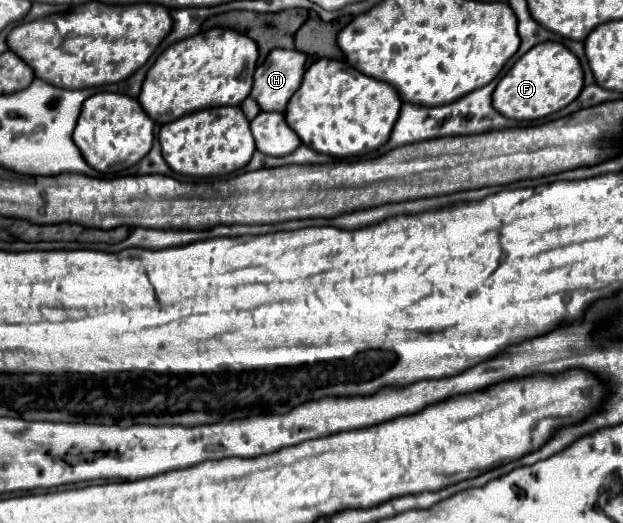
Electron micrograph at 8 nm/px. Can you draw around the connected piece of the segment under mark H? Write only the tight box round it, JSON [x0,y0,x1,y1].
[250,49,306,111]

